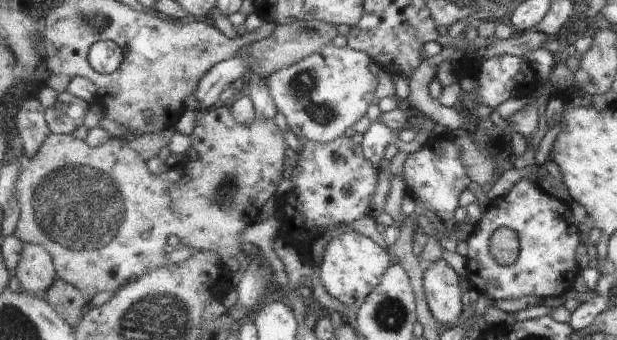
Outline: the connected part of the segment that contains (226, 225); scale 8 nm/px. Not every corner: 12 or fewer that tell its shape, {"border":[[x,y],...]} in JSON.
{"border":[[195,115],[159,176],[121,135],[24,157],[16,235],[87,301],[170,265],[230,270],[275,198],[274,120]]}

